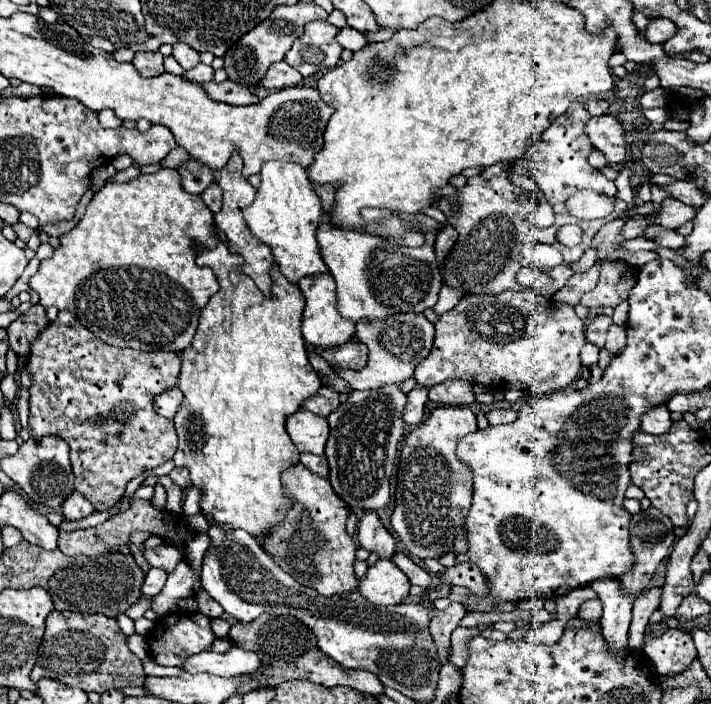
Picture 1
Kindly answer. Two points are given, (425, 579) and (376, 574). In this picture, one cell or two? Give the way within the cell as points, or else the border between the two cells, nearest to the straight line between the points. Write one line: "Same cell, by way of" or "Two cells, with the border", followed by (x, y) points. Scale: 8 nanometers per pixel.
Two cells, with the border (391, 559), (407, 575), (412, 585)

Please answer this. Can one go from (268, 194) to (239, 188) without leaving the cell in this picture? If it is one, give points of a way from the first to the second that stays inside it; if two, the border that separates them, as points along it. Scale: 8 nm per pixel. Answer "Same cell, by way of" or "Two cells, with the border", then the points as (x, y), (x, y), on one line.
Two cells, with the border (258, 189), (255, 200), (244, 210), (244, 218), (253, 235), (272, 249), (274, 262)

